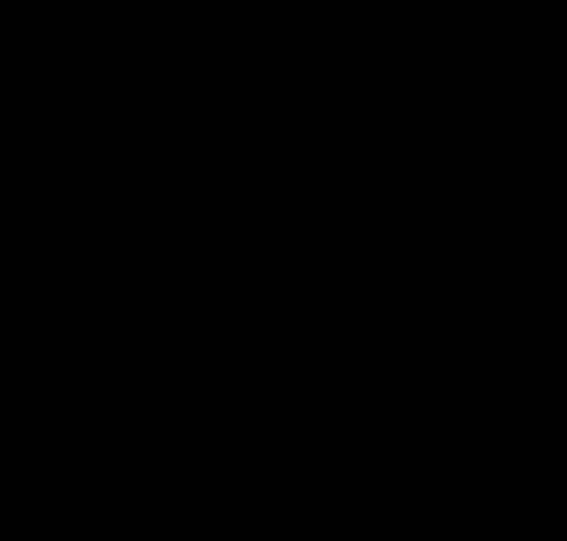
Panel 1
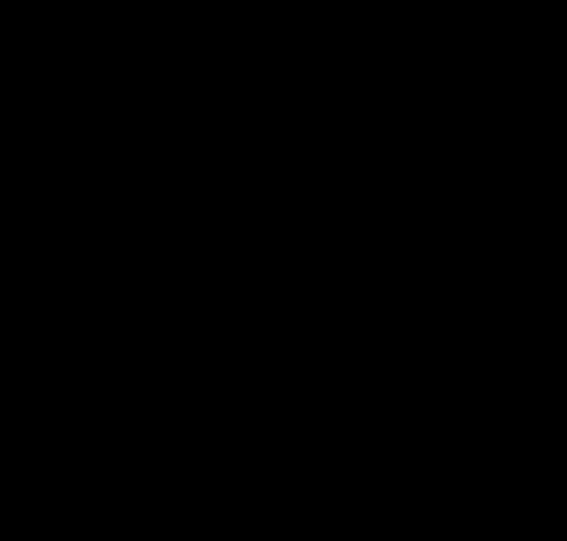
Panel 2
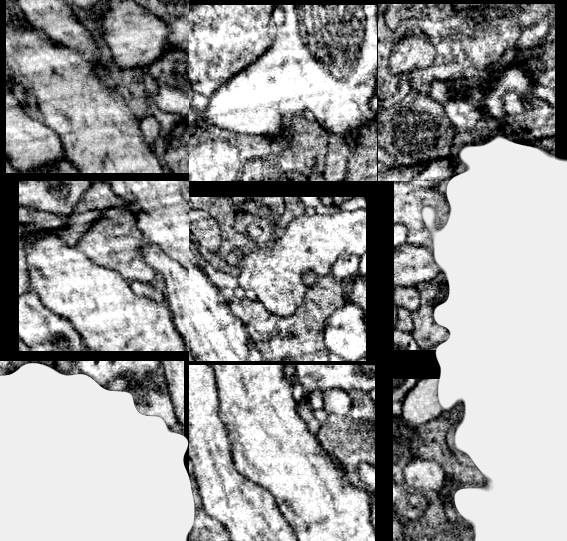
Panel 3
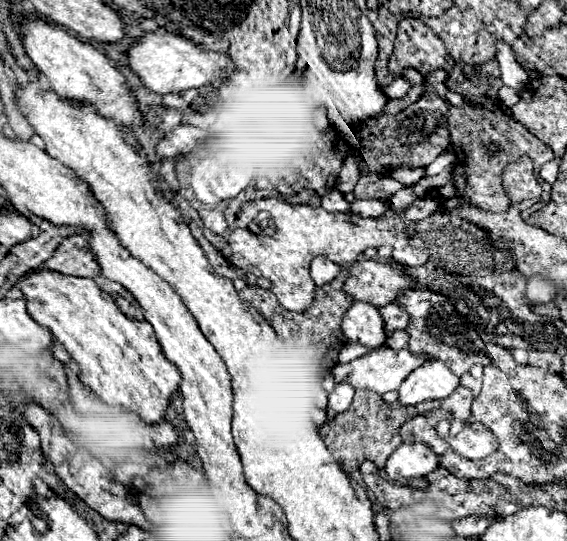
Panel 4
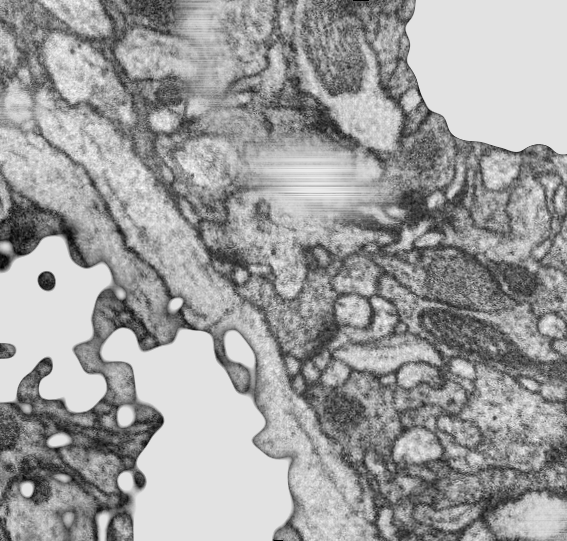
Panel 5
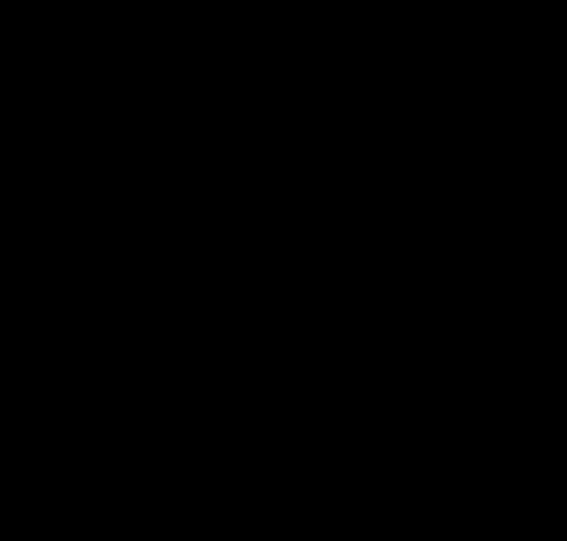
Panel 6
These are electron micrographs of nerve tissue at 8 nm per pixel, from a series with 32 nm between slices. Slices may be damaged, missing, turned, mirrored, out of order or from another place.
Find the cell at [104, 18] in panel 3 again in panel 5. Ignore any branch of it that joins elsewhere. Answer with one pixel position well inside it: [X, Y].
[145, 55]

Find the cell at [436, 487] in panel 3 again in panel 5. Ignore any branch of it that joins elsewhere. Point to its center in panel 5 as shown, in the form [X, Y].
[417, 447]

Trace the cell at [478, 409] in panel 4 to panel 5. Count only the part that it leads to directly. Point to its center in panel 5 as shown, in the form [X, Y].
[525, 429]

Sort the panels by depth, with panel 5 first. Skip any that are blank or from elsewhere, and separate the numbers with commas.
5, 4, 3

